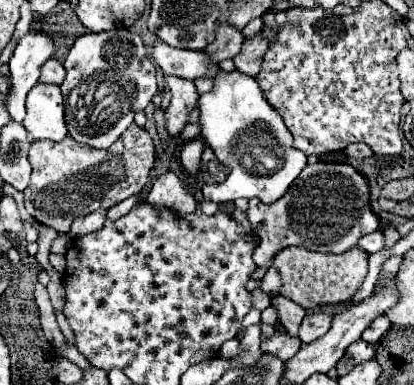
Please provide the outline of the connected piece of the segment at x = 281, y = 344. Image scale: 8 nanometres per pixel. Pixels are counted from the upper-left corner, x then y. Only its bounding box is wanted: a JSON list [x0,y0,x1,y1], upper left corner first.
[261,332,303,360]

